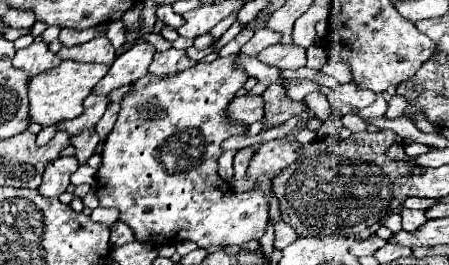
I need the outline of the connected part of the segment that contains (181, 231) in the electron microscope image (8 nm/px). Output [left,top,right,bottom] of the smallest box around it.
[96,56,270,248]

